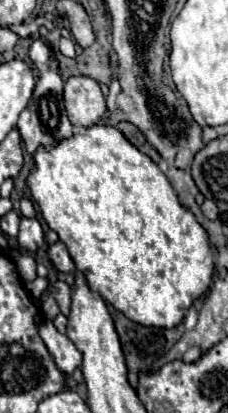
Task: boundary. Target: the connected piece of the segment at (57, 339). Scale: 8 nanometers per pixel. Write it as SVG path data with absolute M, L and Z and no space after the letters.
M45 320L41 326L39 326L39 336L41 340L45 342L49 354L53 356L53 362L55 366L63 372L63 374L71 374L79 364L81 364L81 352L75 348L75 344L65 336L61 334L51 320Z

